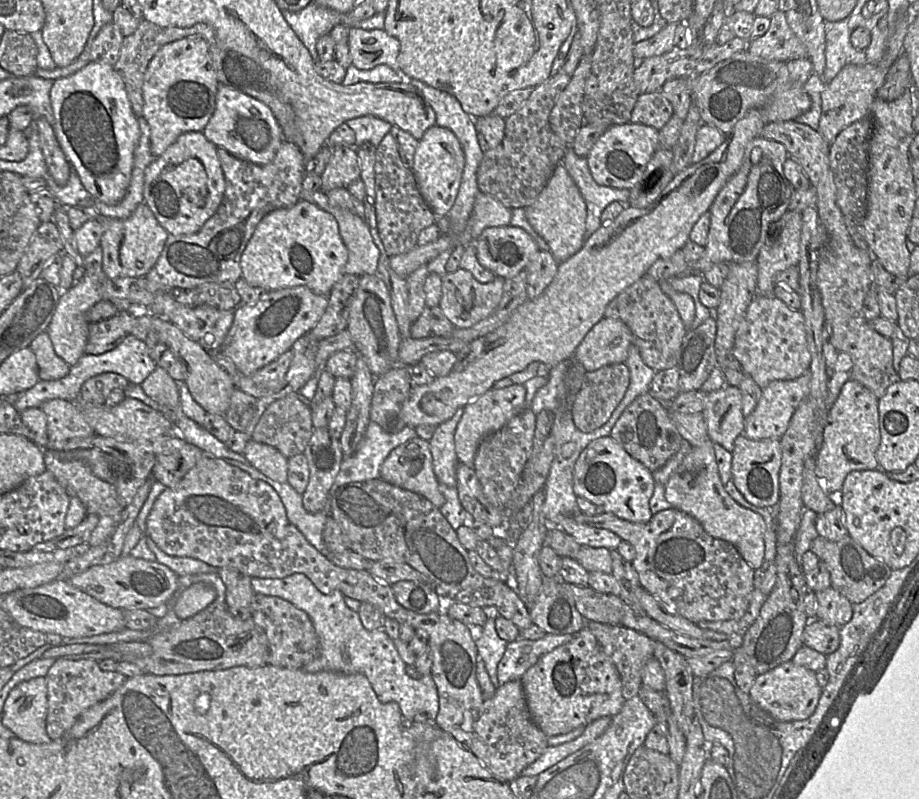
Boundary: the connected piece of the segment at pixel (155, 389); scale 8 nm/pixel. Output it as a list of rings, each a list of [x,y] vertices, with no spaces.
[[[157,366],[140,385],[147,396],[162,406],[161,412],[175,422],[179,407],[177,381],[163,368]]]

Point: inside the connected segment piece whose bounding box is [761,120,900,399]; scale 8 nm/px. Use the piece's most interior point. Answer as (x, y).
(844, 278)

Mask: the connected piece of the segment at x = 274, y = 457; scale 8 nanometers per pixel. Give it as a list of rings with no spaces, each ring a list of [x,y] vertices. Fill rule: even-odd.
[[[250,440],[242,454],[253,467],[268,479],[267,482],[280,484],[287,479],[288,458],[276,448]]]

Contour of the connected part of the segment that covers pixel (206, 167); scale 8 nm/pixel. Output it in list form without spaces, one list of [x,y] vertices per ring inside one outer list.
[[[202,131],[185,132],[147,166],[143,202],[169,234],[190,235],[197,232],[220,206],[225,178],[217,149]]]

